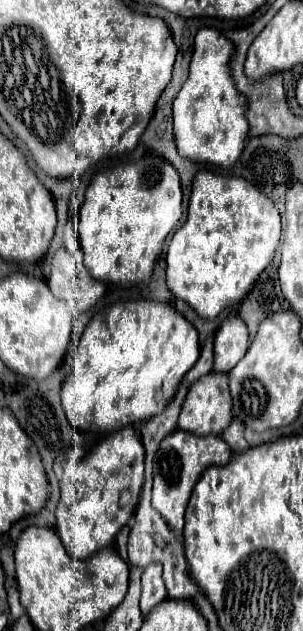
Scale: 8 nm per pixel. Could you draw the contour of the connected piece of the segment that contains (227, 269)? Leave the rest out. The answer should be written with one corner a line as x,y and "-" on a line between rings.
203,171
193,181
187,221
173,233
167,251
167,287
169,291
191,305
199,317
215,319
225,307
239,305
249,293
255,279
273,261
281,235
281,217
273,201
267,199
243,177
229,177

